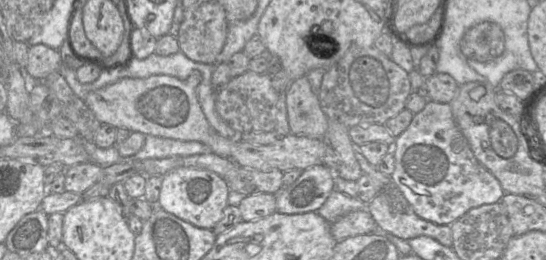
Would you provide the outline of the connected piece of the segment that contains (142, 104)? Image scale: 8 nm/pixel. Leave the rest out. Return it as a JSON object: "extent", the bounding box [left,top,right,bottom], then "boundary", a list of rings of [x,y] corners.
{"extent":[83,70,241,159],"boundary":[[[193,70],[189,77],[186,80],[180,80],[176,77],[173,76],[168,76],[168,75],[152,75],[148,78],[122,78],[119,81],[107,85],[103,88],[100,88],[98,90],[92,91],[88,93],[83,100],[86,106],[93,112],[97,120],[102,123],[102,124],[110,124],[114,126],[115,128],[125,128],[129,130],[130,132],[140,132],[144,135],[152,135],[156,137],[162,137],[162,138],[169,138],[169,139],[175,139],[175,140],[182,140],[182,141],[197,141],[201,142],[205,145],[207,145],[210,149],[211,152],[214,154],[223,157],[223,158],[230,158],[231,159],[231,153],[233,151],[233,148],[236,144],[236,142],[241,141],[241,140],[231,140],[228,138],[225,138],[221,135],[219,135],[208,123],[202,109],[200,106],[200,103],[197,98],[196,94],[196,88],[199,85],[199,83],[202,80],[202,75],[198,70]]]}

